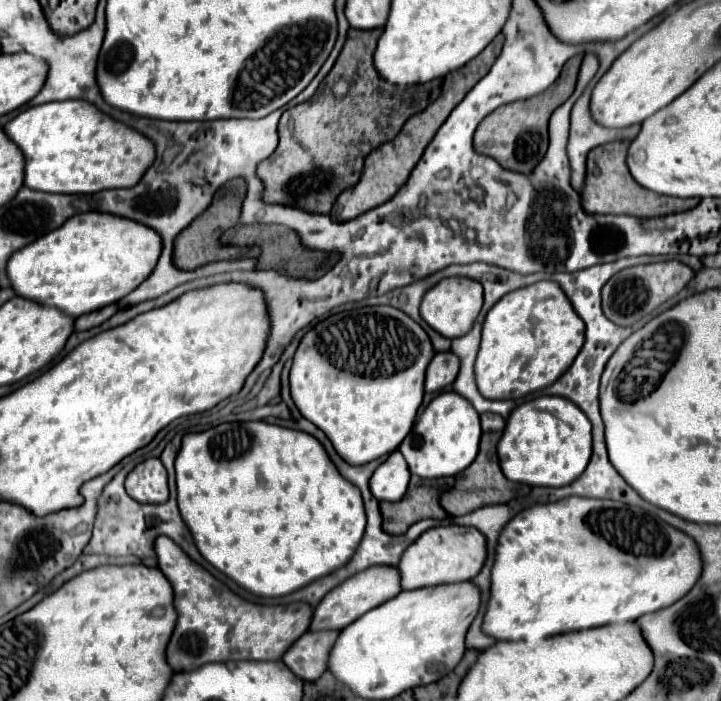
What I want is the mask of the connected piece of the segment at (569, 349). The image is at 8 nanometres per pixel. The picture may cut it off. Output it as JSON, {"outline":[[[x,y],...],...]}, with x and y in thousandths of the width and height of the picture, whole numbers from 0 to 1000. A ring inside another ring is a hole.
{"outline":[[[749,399],[702,419],[674,448],[660,511],[660,548],[671,568],[724,568],[763,551],[788,528],[810,491],[813,465],[768,399]]]}

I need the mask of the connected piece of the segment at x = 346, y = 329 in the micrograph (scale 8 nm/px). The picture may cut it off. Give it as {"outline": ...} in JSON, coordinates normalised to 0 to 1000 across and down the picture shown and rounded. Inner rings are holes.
{"outline":[[[505,437],[505,439],[488,439],[488,442],[480,442],[480,445],[469,445],[469,448],[455,451],[452,456],[441,459],[416,485],[416,494],[413,494],[411,505],[408,505],[408,519],[405,519],[405,528],[402,528],[405,571],[413,579],[413,585],[419,588],[419,593],[424,599],[430,599],[433,605],[438,605],[458,625],[460,636],[466,639],[466,645],[477,656],[483,656],[485,662],[508,662],[508,659],[516,659],[516,656],[521,656],[527,650],[535,650],[535,648],[546,645],[555,636],[558,625],[569,616],[569,611],[574,605],[574,596],[577,596],[577,588],[580,588],[580,582],[585,576],[588,534],[591,534],[591,522],[599,514],[599,508],[602,508],[602,496],[596,491],[594,476],[588,474],[588,468],[580,459],[574,459],[566,448],[552,442],[552,439],[544,439],[544,437]]]}

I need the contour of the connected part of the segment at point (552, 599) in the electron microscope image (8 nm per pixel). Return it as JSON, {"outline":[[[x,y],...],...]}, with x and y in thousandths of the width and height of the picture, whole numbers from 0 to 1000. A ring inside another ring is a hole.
{"outline":[[[791,708],[774,716],[763,719],[743,719],[738,725],[724,728],[699,750],[693,762],[693,773],[688,779],[688,802],[682,810],[682,850],[677,859],[677,870],[671,879],[671,902],[691,910],[691,913],[735,913],[746,907],[768,907],[768,904],[782,904],[782,902],[796,902],[796,899],[813,899],[813,896],[827,896],[849,887],[871,887],[871,884],[885,884],[893,876],[926,867],[932,859],[943,856],[949,847],[960,842],[965,827],[974,819],[974,793],[965,779],[965,773],[949,762],[946,756],[929,750],[913,736],[904,736],[893,730],[885,722],[871,722],[865,716],[852,716],[852,713],[824,713],[824,710],[804,710],[804,708]]]}

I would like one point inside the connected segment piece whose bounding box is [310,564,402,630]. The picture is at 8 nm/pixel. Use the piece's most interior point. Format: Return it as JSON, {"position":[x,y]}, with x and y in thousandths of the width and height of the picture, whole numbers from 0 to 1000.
{"position":[501,845]}

